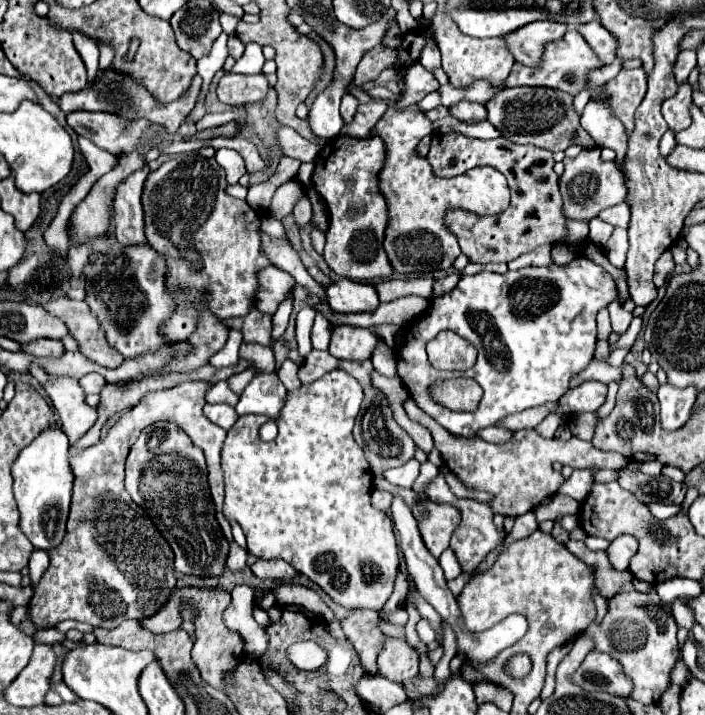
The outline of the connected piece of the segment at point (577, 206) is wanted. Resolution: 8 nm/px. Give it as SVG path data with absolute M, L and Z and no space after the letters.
M589 148L583 150L575 158L563 158L565 172L559 178L559 190L563 196L563 214L571 220L591 220L595 218L601 210L615 206L625 200L627 196L627 186L623 180L623 174L613 162L601 160L601 150L599 148Z

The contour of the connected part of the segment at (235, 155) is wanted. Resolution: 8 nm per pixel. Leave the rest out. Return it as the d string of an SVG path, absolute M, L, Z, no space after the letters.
M221 148L215 152L215 160L225 168L229 184L237 184L237 180L245 174L245 162L243 162L241 154L235 150Z

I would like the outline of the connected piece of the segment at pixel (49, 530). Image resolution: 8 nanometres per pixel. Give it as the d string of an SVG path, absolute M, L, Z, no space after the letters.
M51 424L37 440L23 448L11 464L13 492L21 512L21 530L35 548L55 548L65 536L65 522L69 516L73 472L69 464L69 442L59 424Z

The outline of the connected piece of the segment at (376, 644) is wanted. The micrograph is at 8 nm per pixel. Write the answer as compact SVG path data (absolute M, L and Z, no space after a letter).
M357 610L341 622L345 636L361 658L361 664L373 674L377 672L377 654L385 642L383 632L377 628L377 620L379 616L373 610Z

